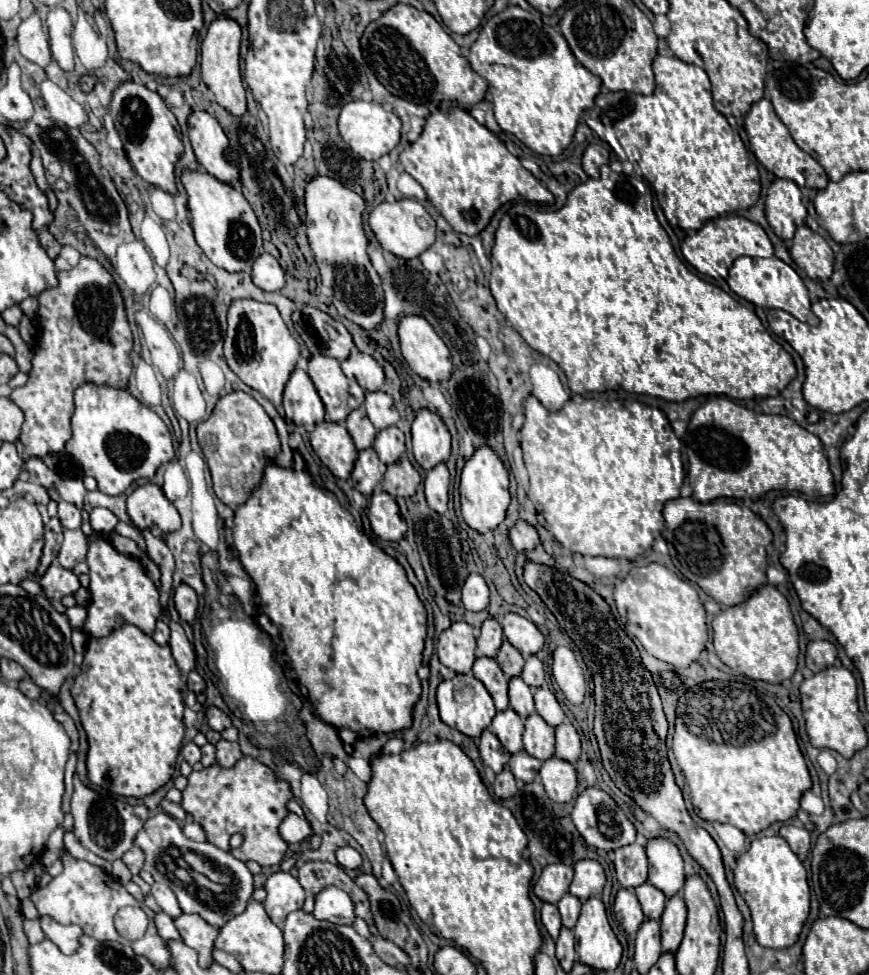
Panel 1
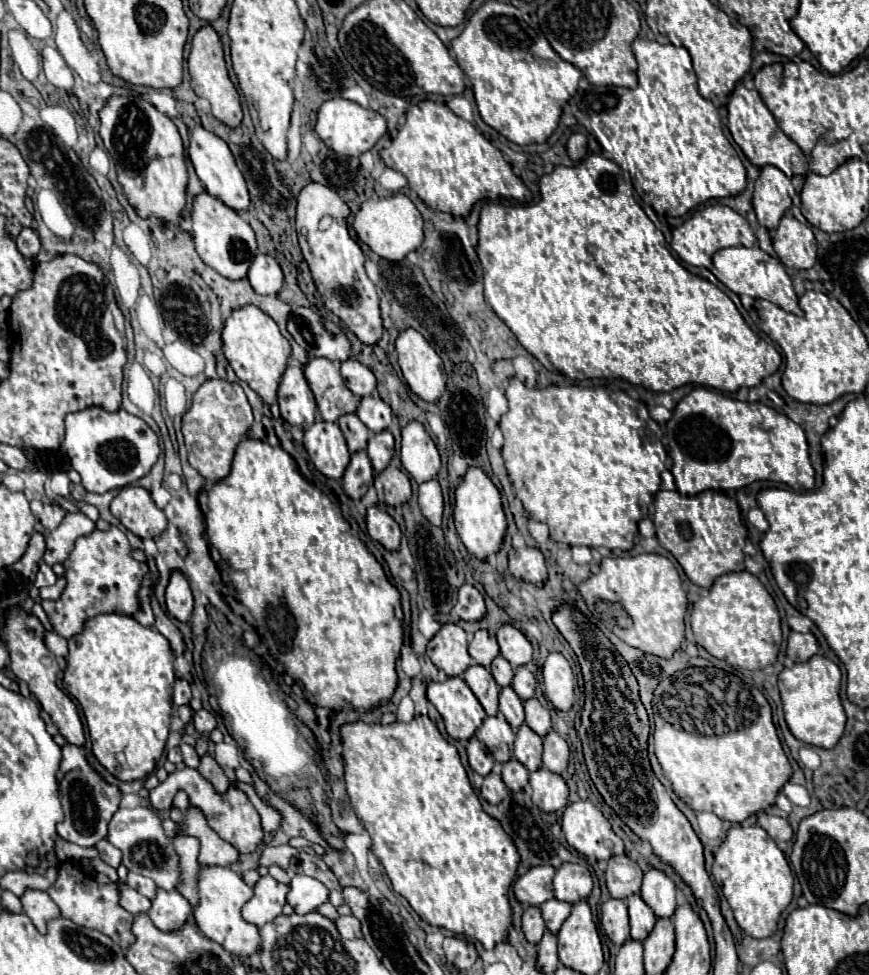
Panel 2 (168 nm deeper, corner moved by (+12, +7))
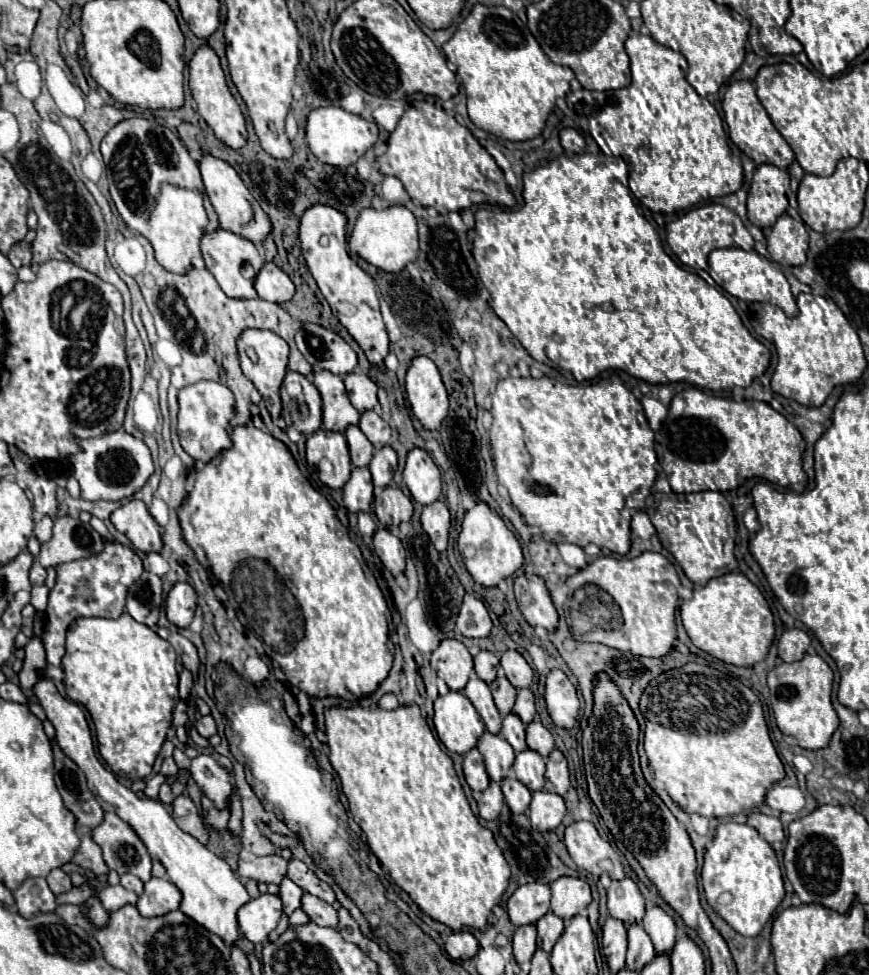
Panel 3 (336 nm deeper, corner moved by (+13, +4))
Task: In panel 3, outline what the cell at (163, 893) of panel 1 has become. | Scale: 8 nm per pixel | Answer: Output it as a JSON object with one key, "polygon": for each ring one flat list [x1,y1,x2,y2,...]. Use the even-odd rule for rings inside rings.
{"polygon":[[131,873,121,875,121,885,123,885,125,889,129,889,129,891,135,891,137,895,139,895,139,893,143,893,143,881,141,881,139,877,131,875]]}

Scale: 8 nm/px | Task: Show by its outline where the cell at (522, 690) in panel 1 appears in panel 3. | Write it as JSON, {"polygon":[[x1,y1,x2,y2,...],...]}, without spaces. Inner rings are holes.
{"polygon":[[515,713,505,715,503,729,501,729,499,737,503,737,515,749,515,753,521,753,523,749,527,749,527,743,525,743,525,725,521,723,521,719]]}

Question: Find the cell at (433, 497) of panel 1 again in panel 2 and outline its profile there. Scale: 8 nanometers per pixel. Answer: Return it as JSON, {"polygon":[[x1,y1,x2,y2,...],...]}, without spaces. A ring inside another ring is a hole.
{"polygon":[[432,478,432,480,428,480,428,482,422,482,422,484,418,486,418,504,420,504,420,508,422,508,422,514,424,514,434,526,440,526,444,504,442,504,440,484,438,484,436,478]]}

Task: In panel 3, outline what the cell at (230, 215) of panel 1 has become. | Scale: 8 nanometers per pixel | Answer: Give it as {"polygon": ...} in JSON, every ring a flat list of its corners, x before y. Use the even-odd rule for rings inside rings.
{"polygon":[[217,229,215,233,209,233,209,235,203,237,203,241,201,241,201,251,203,251,205,267,207,267,207,269,211,271,211,275,217,279,219,287,223,289,223,293,227,293,227,297,233,297,233,299,255,299,255,297,257,297,257,291,255,291,255,287,253,287,253,281,249,281,249,279,245,279,245,277,241,275,241,267,243,267,243,265,253,265,253,269,259,271,259,269,263,267,263,263,265,263,263,257,259,255,257,247,255,247,251,241,239,237,239,235,231,233,231,231]]}

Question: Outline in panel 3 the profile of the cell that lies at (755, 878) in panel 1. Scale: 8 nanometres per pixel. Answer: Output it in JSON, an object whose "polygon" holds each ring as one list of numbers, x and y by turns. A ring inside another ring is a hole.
{"polygon":[[721,823,715,829,715,839,705,851,701,869,703,891,707,903,725,919,737,933,755,937,761,933,767,919,775,913,785,895,783,875,775,851,749,825]]}

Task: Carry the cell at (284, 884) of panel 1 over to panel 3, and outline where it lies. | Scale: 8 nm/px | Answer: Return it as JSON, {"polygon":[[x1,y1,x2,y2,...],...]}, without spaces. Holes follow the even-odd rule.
{"polygon":[[265,893,257,899,251,899,237,911,239,931,251,943,265,943,267,935,277,927,281,915,281,899,277,895]]}

